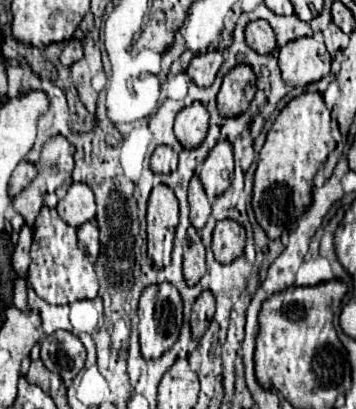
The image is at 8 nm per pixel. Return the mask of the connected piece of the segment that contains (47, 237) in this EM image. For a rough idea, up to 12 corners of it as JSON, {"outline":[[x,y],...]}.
{"outline":[[43,207],[29,285],[51,305],[95,299],[77,229]]}

